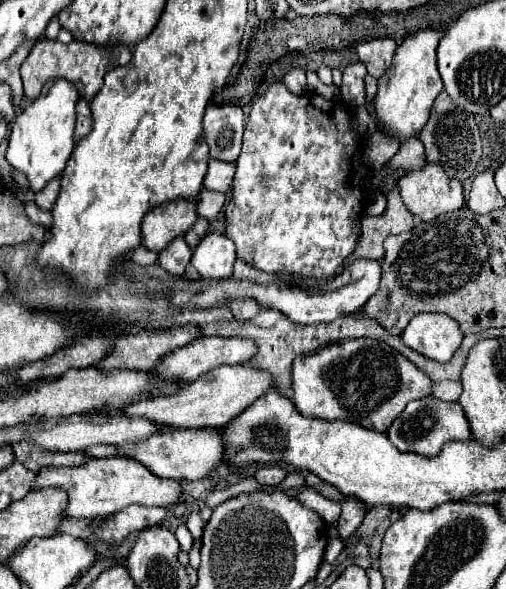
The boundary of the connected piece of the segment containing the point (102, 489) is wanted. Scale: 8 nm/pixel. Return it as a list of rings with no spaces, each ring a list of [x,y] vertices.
[[[114,456],[102,460],[90,460],[80,468],[44,468],[38,472],[34,488],[46,486],[60,486],[68,492],[68,508],[66,514],[72,518],[108,518],[126,506],[140,504],[140,506],[162,506],[170,508],[182,500],[182,482],[178,480],[164,480],[154,476],[142,462],[128,458],[128,456]]]

